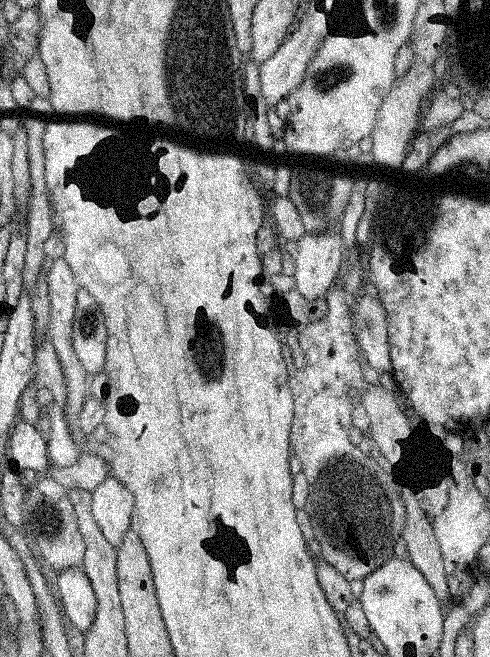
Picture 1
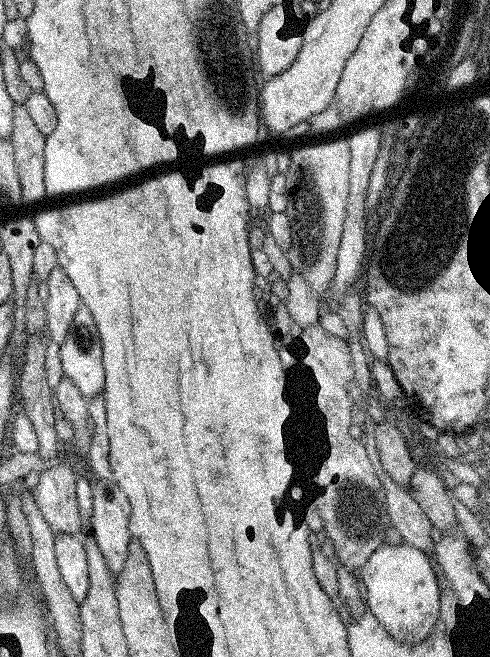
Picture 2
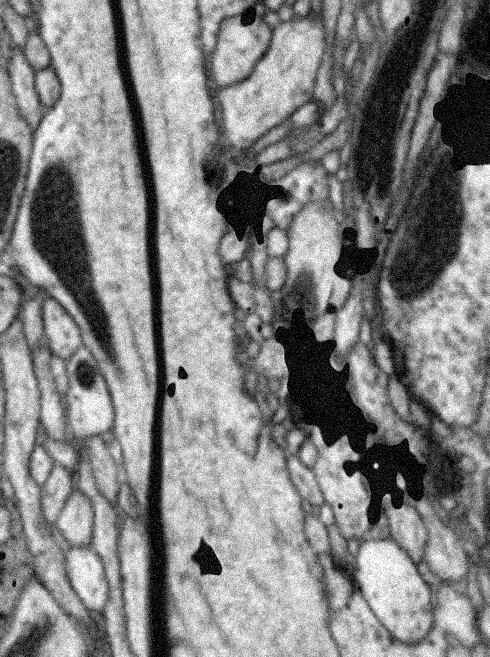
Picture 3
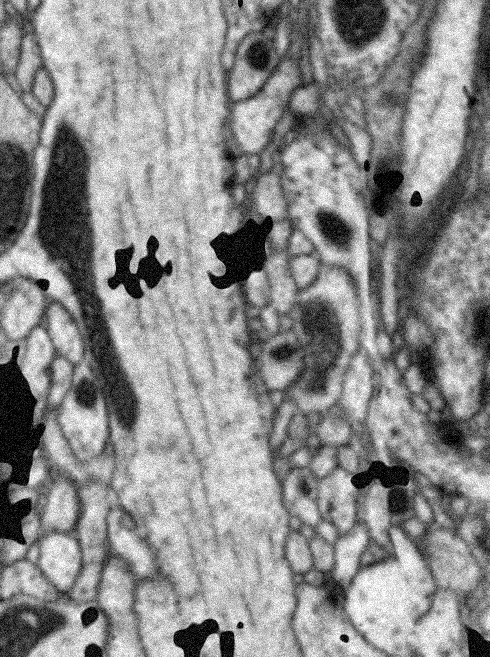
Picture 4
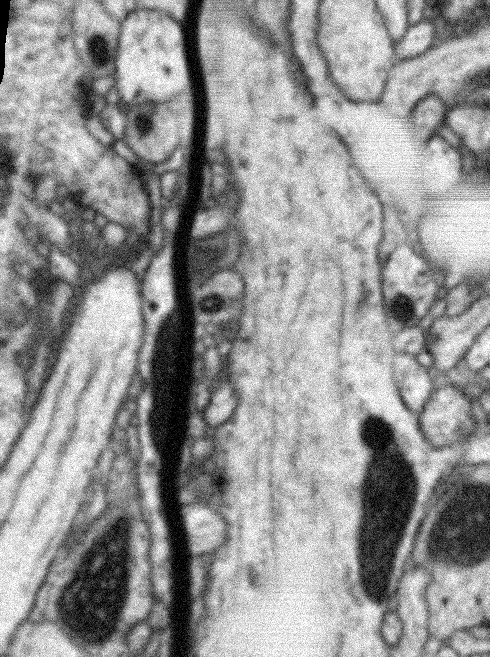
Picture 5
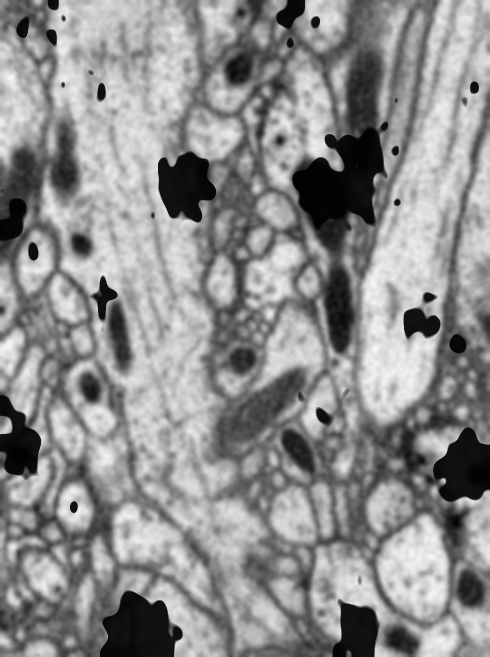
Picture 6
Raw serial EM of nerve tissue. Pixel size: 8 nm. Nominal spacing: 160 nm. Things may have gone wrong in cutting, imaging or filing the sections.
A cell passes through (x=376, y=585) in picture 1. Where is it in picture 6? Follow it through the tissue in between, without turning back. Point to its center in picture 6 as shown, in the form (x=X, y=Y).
(x=414, y=568)

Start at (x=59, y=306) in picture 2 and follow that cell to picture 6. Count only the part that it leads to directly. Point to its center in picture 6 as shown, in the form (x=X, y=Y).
(x=68, y=302)

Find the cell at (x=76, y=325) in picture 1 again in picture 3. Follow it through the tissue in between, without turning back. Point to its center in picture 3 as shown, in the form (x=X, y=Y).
(x=90, y=408)

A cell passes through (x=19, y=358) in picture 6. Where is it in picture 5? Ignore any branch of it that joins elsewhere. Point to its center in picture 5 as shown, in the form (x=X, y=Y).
(x=478, y=354)

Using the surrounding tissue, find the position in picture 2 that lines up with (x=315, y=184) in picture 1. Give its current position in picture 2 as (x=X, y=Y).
(x=307, y=188)

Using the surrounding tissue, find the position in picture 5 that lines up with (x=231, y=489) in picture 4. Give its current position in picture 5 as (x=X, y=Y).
(x=272, y=185)

